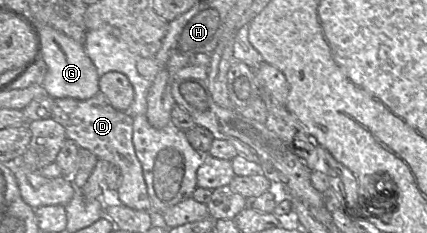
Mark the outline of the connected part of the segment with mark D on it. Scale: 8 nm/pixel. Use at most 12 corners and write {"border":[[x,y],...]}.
{"border":[[99,92],[55,99],[68,139],[119,169],[116,201],[151,211],[133,118]]}

